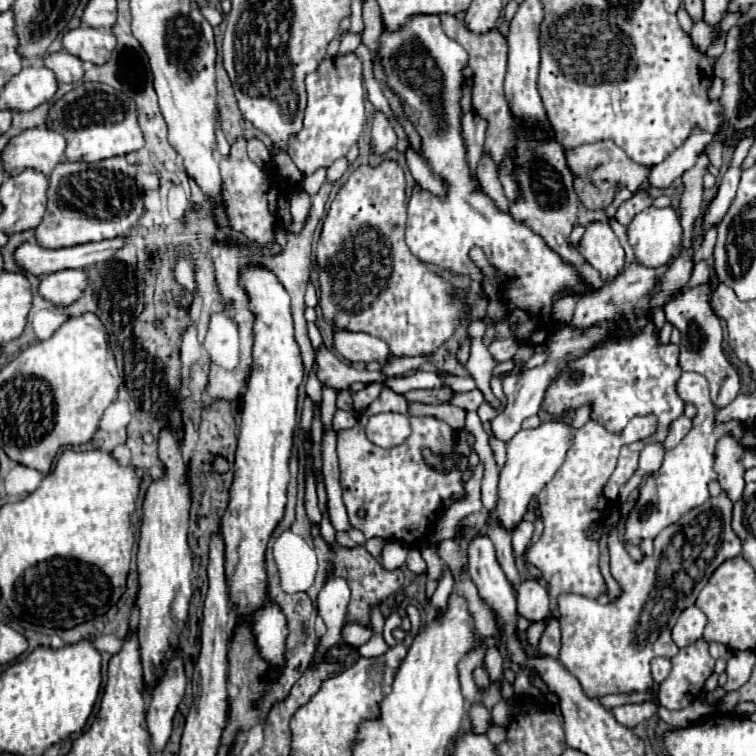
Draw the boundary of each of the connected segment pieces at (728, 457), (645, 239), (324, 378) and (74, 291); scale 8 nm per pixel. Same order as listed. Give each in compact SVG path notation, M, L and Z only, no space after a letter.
M723 437L717 443L715 449L715 471L719 475L719 485L723 487L723 491L727 493L727 497L731 497L731 501L739 501L739 497L743 497L743 487L745 487L745 479L743 479L743 465L741 465L741 455L743 455L743 447L733 439L733 437Z
M651 205L649 209L637 213L631 221L631 225L627 227L627 235L629 235L629 243L635 251L635 259L645 265L645 267L663 267L671 261L671 257L681 249L681 241L683 241L683 229L679 223L679 215L675 213L673 207L655 207Z
M321 347L317 353L317 379L321 385L331 387L335 391L347 389L353 381L363 381L363 383L373 383L373 381L383 381L383 375L379 371L357 371L343 363L337 355L333 355L327 347Z
M65 269L49 273L41 279L39 285L39 293L59 307L75 303L83 295L83 289L87 289L87 271L83 269Z

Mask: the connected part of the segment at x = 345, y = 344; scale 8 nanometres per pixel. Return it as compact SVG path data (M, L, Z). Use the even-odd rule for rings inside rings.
M343 329L343 331L335 331L333 339L335 339L337 353L347 361L385 363L387 355L389 355L387 343L377 337L371 337L367 333L351 333L351 331Z

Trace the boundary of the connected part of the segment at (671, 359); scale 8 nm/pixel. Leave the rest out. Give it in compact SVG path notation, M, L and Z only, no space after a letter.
M649 321L649 325L633 339L625 339L625 337L607 339L601 347L569 363L563 369L561 377L555 383L551 383L551 387L547 389L543 405L549 413L553 413L555 417L561 417L567 409L577 409L585 403L591 403L591 409L593 409L591 419L595 419L607 431L613 431L613 433L621 433L625 425L637 415L657 417L657 431L651 437L621 447L617 469L613 471L609 483L603 489L603 495L611 501L617 499L619 489L635 473L639 451L647 443L665 441L669 425L683 413L683 399L679 397L679 393L675 393L675 381L679 381L681 377L677 359L679 359L679 347L659 345L653 333L653 321Z

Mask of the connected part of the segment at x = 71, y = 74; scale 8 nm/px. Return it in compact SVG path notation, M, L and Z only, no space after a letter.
M67 51L51 53L45 57L43 63L57 75L61 83L75 83L81 81L85 75L85 63Z

